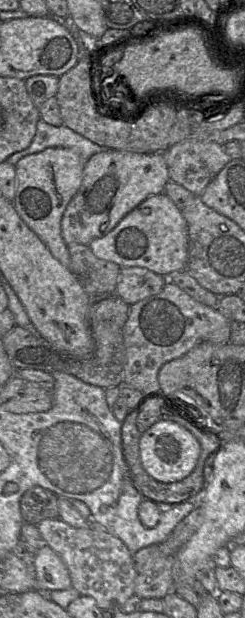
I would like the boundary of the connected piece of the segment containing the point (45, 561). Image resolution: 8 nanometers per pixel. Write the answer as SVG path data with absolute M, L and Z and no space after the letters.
M42 545L35 552L33 568L37 579L37 589L35 590L50 592L72 587L66 565L48 545Z

